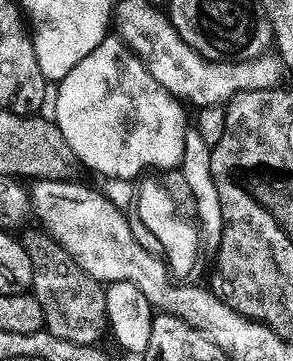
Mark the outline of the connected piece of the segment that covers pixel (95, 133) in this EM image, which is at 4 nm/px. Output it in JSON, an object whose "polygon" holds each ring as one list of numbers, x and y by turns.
{"polygon":[[108,37,101,41,101,45,97,45,97,49,93,49,93,53,89,53,89,57,84,57,81,61,77,61,77,65,73,65,73,69,69,73,65,73,63,79,58,80,57,87,59,92,55,95,55,115,53,121,61,129,61,137,65,137,65,141,69,141,69,149,73,149,73,153,78,157,80,164,84,168,87,167,91,171,96,171,99,175,108,175,111,179,135,179,138,180,150,167,156,167,159,173,170,171,178,168,183,161,183,150,185,149,185,133,189,130,189,115,186,115,184,104,175,96,170,95,161,87,155,78,149,73,149,69,145,69,142,61,131,54,126,44,118,37]]}

